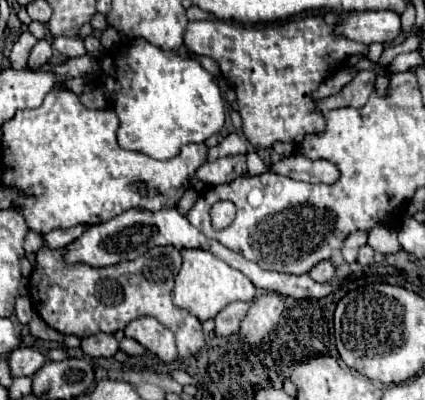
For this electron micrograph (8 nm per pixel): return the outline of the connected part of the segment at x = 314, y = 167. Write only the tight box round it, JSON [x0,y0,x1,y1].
[267,154,339,184]

